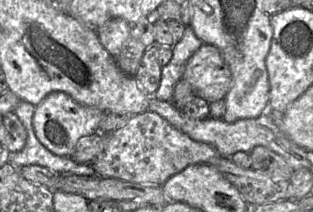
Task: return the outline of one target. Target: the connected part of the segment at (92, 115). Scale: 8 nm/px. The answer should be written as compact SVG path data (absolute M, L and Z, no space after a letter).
M52 92L35 108L33 128L40 143L53 154L70 157L78 141L99 132L99 123L105 112L81 105L64 92Z

